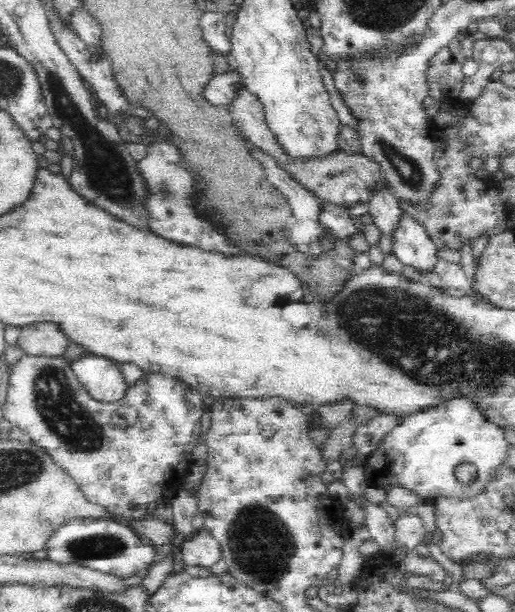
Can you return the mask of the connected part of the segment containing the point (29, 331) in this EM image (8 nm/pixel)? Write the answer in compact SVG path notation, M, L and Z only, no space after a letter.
M37 322L21 330L16 347L28 356L60 357L68 346L67 338L50 323Z

